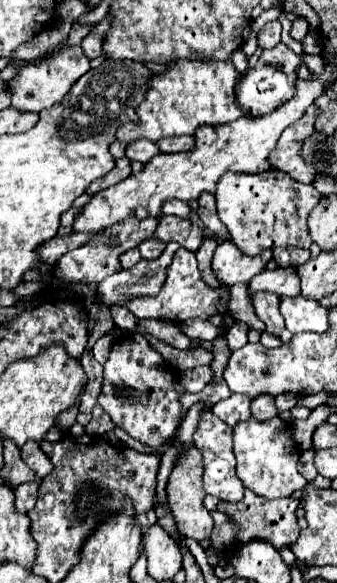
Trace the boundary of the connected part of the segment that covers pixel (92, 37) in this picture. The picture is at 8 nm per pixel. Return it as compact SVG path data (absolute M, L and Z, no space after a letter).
M105 16L103 22L97 24L97 26L87 34L87 38L81 42L81 48L83 48L83 52L85 52L85 56L87 56L89 60L101 56L101 42L103 42L101 36L105 36L105 32L107 32L107 28L109 28L109 22L111 22L111 18Z

